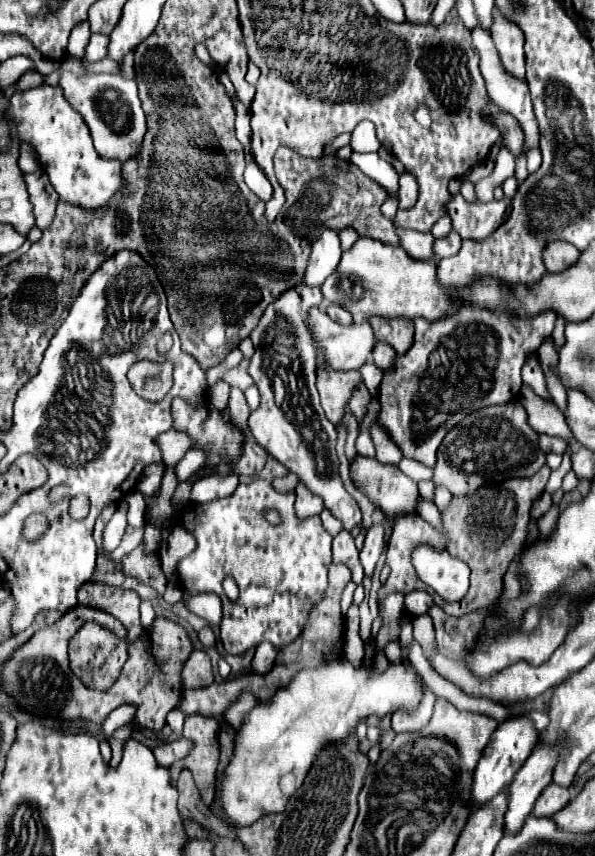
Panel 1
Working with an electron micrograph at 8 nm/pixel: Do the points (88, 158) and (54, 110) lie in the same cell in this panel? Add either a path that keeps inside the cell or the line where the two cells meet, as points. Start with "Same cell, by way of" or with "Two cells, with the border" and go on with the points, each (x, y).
Same cell, by way of (86, 148), (60, 145), (44, 117)

